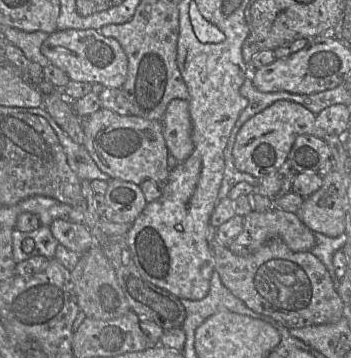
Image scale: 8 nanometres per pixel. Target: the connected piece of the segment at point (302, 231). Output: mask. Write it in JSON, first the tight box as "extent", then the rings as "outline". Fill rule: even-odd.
{"extent":[228,207,315,255],"outline":[[[274,207],[264,212],[252,211],[243,217],[244,225],[241,233],[228,245],[228,248],[237,255],[249,255],[275,237],[280,238],[293,252],[311,252],[315,246],[314,233],[303,224],[295,213],[285,212]]]}

